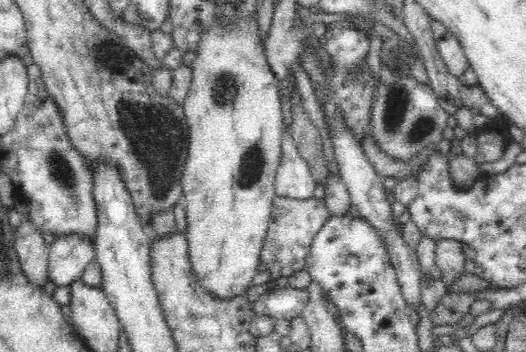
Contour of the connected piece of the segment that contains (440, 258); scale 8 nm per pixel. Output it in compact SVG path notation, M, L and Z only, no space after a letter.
M453 239L436 240L435 264L447 285L447 292L450 292L451 283L463 273L466 257L461 244L461 241Z

